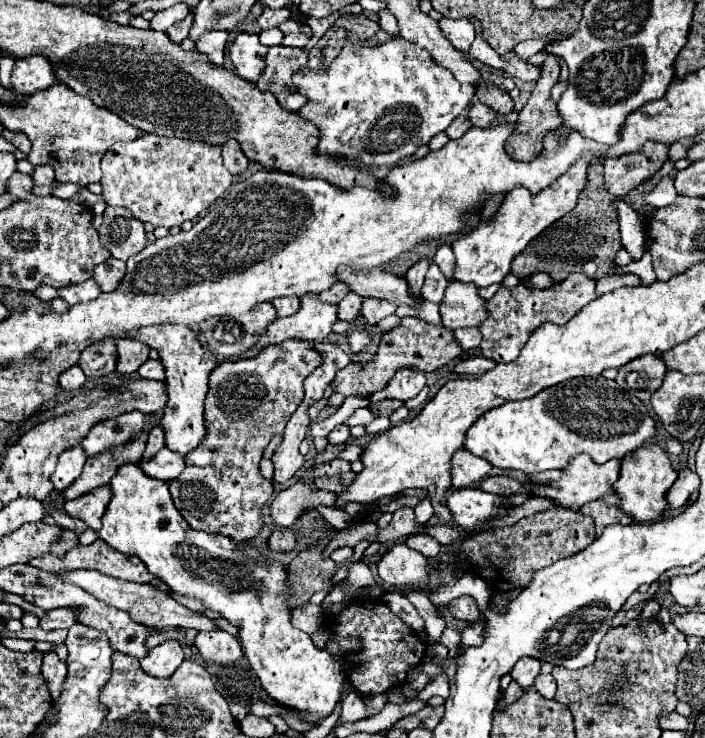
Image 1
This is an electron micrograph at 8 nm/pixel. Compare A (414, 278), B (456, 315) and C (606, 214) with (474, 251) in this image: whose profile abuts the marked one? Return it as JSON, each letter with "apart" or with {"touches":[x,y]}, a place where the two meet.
{"A":"apart","B":{"touches":[467,283]},"C":{"touches":[556,221]}}

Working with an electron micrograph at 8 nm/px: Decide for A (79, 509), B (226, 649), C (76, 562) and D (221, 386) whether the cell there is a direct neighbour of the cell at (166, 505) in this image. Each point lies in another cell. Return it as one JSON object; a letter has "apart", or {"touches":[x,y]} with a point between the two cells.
{"A":{"touches":[106,506]},"B":{"touches":[240,646]},"C":{"touches":[128,554]},"D":{"touches":[191,526]}}

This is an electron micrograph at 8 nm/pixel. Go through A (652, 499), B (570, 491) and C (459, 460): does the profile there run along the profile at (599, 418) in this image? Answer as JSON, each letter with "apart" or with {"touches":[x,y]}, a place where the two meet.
{"A":{"touches":[636,449]},"B":{"touches":[573,458]},"C":{"touches":[478,456]}}

